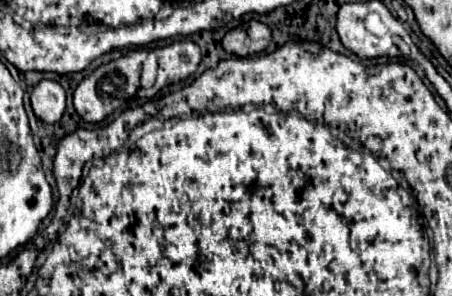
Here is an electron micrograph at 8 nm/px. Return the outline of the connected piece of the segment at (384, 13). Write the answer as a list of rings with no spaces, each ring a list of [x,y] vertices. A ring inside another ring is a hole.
[[[366,1],[366,3],[346,3],[346,5],[342,5],[340,11],[338,11],[336,31],[338,31],[338,35],[340,35],[342,45],[344,45],[348,51],[352,51],[354,55],[358,55],[360,59],[400,57],[402,53],[400,53],[400,49],[394,45],[392,37],[394,37],[394,35],[408,35],[406,29],[402,27],[402,23],[400,23],[396,17],[392,17],[392,13],[386,9],[386,5],[384,5],[382,1]],[[368,13],[378,13],[378,15],[380,15],[380,19],[384,21],[384,25],[388,27],[388,33],[386,33],[384,37],[376,37],[376,35],[372,35],[370,31],[366,31],[364,19],[366,19]]]

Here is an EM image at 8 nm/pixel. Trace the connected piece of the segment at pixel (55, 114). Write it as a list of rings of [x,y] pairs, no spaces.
[[[50,79],[40,81],[34,87],[30,99],[32,99],[32,109],[40,121],[56,123],[62,119],[66,109],[66,93],[56,81]]]

